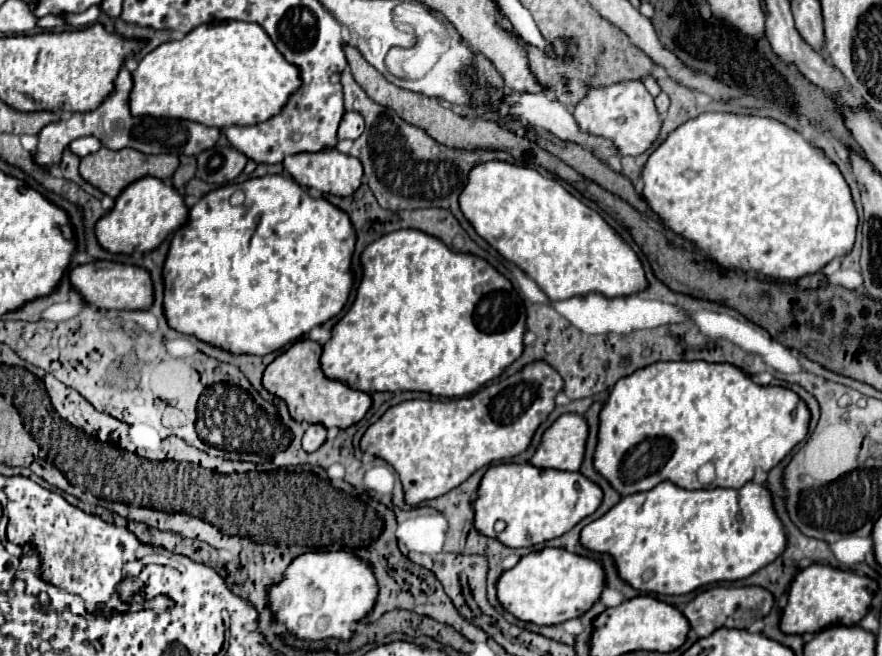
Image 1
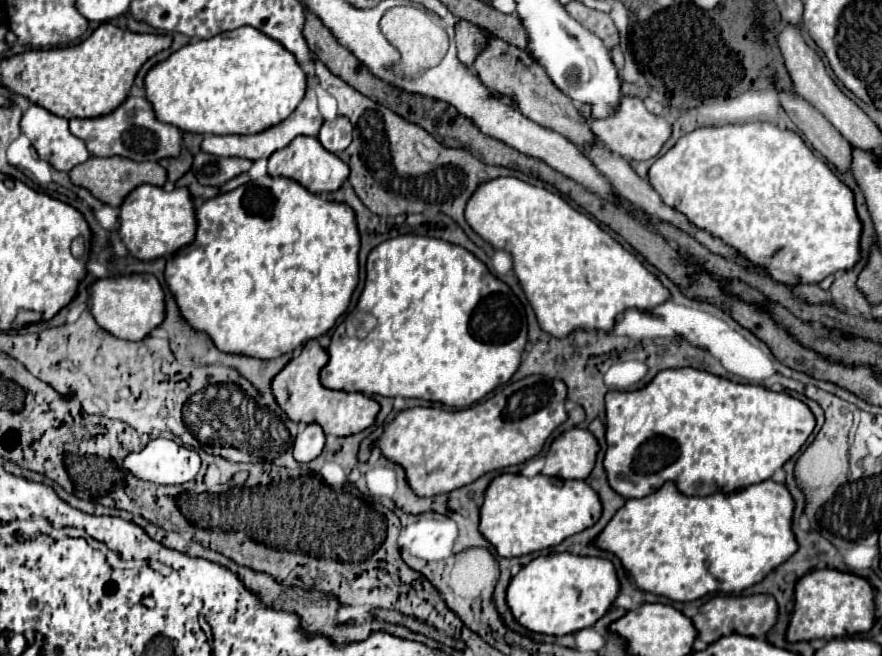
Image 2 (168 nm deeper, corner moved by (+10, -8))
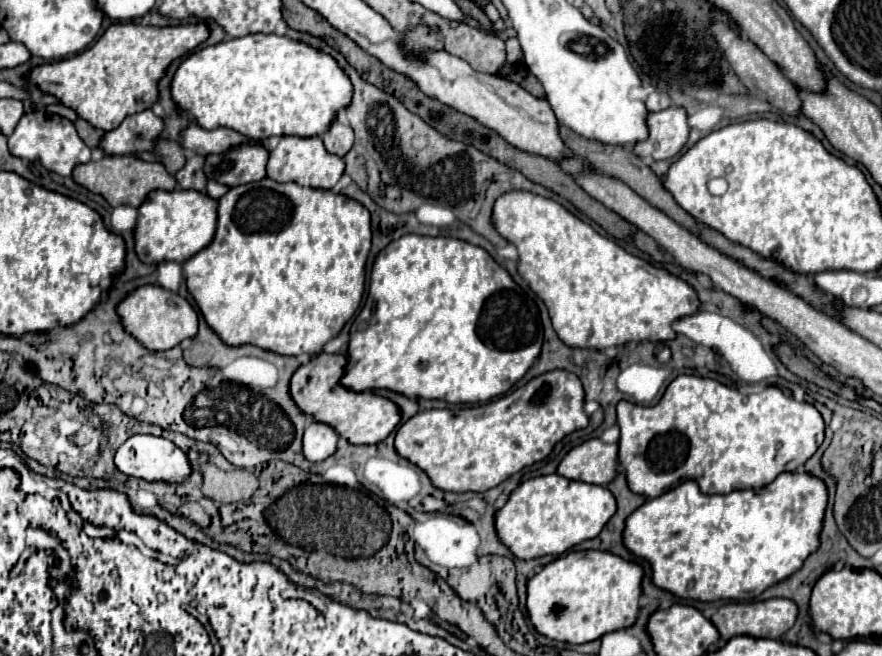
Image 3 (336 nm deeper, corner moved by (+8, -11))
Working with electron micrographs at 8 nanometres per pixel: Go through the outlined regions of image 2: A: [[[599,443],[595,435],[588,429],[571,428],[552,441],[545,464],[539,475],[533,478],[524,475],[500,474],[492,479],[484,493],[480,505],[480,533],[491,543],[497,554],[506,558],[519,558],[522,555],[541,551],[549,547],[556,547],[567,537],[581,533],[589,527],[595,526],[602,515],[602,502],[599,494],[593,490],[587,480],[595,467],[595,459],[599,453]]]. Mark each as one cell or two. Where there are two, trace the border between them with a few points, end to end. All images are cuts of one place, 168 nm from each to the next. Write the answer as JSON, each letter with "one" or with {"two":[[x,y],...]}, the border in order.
{"A":{"two":[[540,474],[565,479],[584,479],[586,481]]}}

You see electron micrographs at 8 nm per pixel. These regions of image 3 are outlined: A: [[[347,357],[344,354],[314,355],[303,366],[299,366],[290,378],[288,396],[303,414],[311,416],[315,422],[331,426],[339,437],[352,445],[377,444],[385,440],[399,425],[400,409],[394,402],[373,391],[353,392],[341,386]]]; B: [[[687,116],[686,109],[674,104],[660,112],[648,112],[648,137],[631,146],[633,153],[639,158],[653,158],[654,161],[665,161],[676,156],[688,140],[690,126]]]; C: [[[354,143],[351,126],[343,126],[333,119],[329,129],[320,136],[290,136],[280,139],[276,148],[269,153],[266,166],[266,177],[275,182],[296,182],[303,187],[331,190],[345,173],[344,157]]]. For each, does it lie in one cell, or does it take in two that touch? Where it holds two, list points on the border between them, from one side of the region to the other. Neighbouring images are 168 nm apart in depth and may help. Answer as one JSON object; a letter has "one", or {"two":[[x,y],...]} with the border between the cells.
{"A":"one","B":"one","C":{"two":[[322,137],[322,144],[328,151],[343,157]]}}

